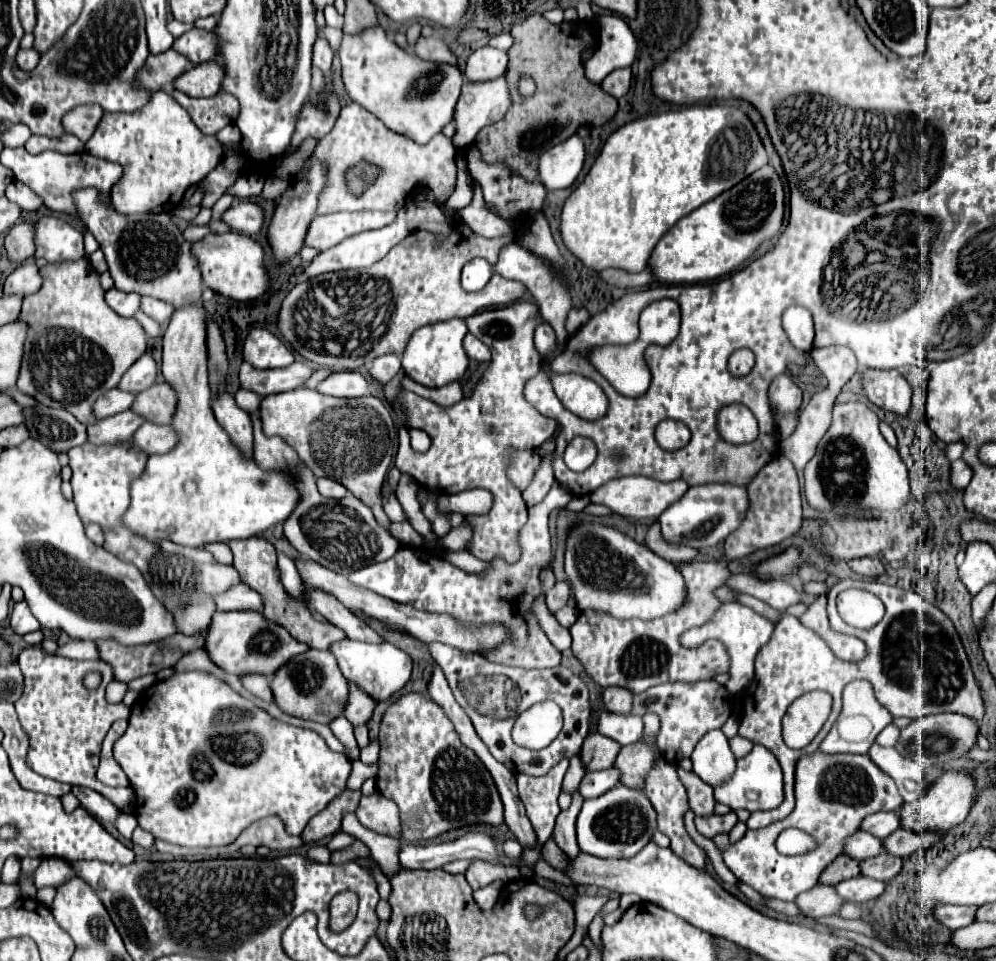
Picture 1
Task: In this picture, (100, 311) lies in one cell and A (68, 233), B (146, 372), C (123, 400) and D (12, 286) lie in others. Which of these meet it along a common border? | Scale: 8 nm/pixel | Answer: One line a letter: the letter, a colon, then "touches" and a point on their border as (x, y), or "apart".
A: touches (67, 259)
B: touches (130, 366)
C: touches (98, 397)
D: touches (40, 285)

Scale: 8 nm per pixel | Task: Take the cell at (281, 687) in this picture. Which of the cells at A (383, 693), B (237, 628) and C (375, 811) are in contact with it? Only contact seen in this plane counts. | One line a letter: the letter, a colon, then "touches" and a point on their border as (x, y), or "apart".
A: touches (337, 664)
B: touches (287, 661)
C: apart

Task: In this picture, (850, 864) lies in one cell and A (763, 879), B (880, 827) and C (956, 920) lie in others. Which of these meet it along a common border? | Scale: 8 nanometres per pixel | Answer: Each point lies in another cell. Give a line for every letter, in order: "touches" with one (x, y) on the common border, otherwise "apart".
A: touches (827, 866)
B: apart
C: apart

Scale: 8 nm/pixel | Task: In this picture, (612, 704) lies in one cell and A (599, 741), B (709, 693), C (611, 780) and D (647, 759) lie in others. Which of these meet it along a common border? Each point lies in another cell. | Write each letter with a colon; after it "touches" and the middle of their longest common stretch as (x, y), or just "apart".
A: apart
B: touches (632, 703)
C: apart
D: apart

